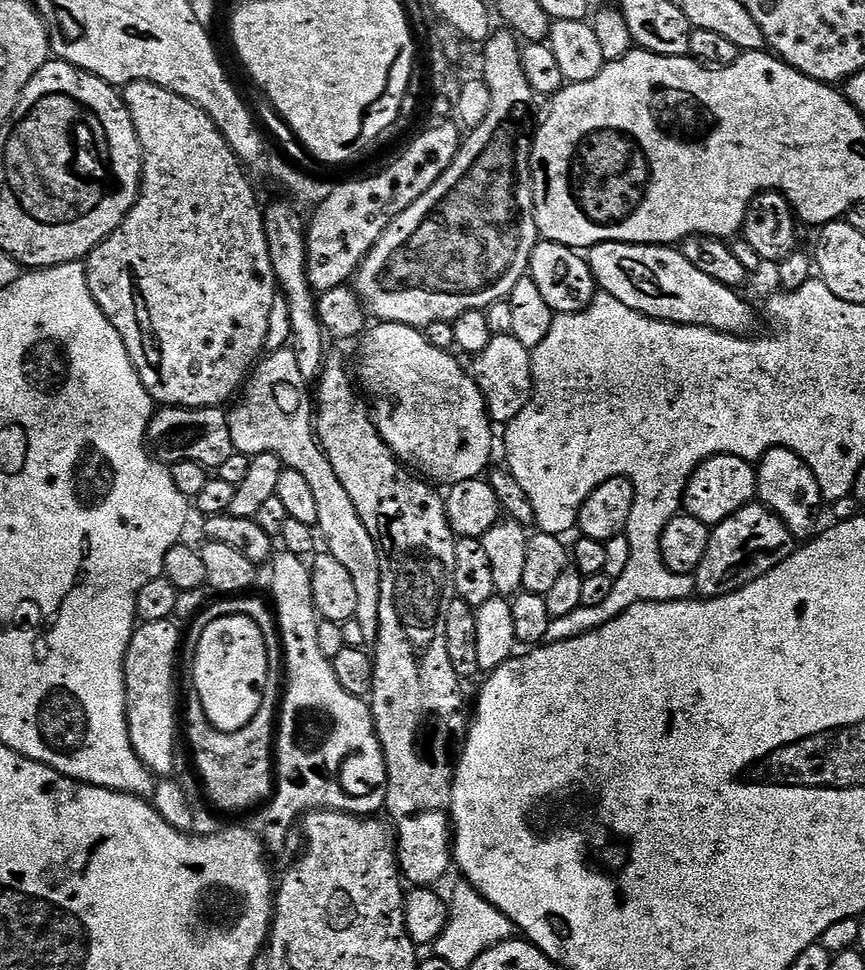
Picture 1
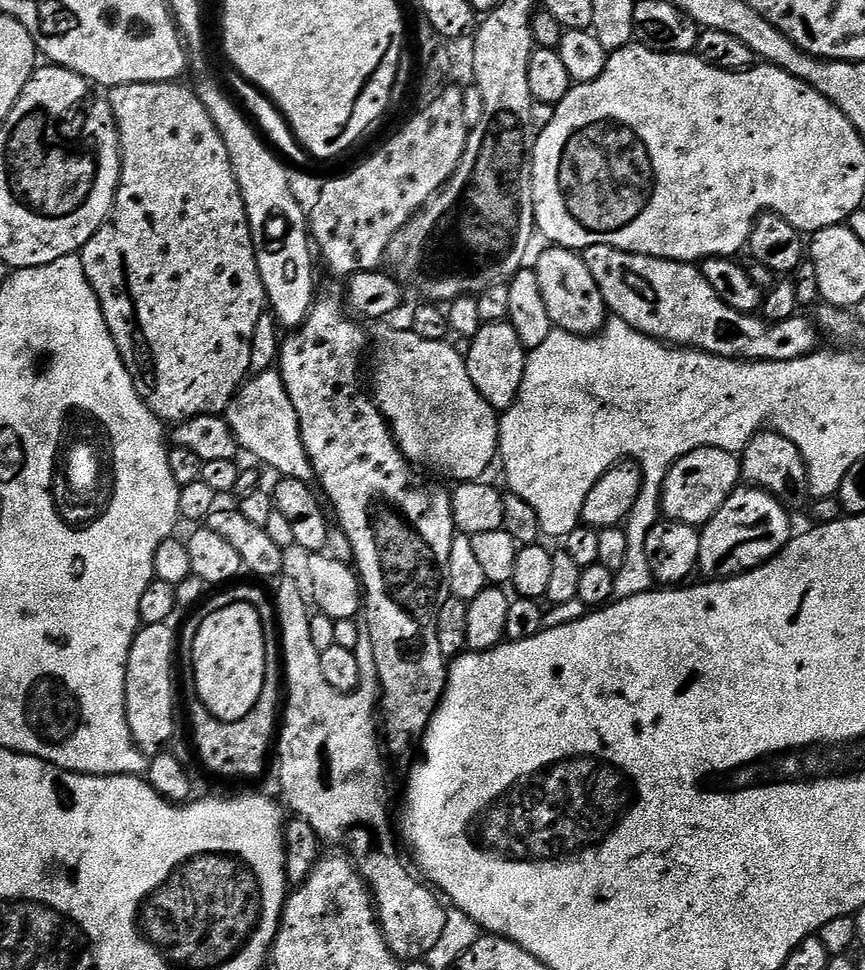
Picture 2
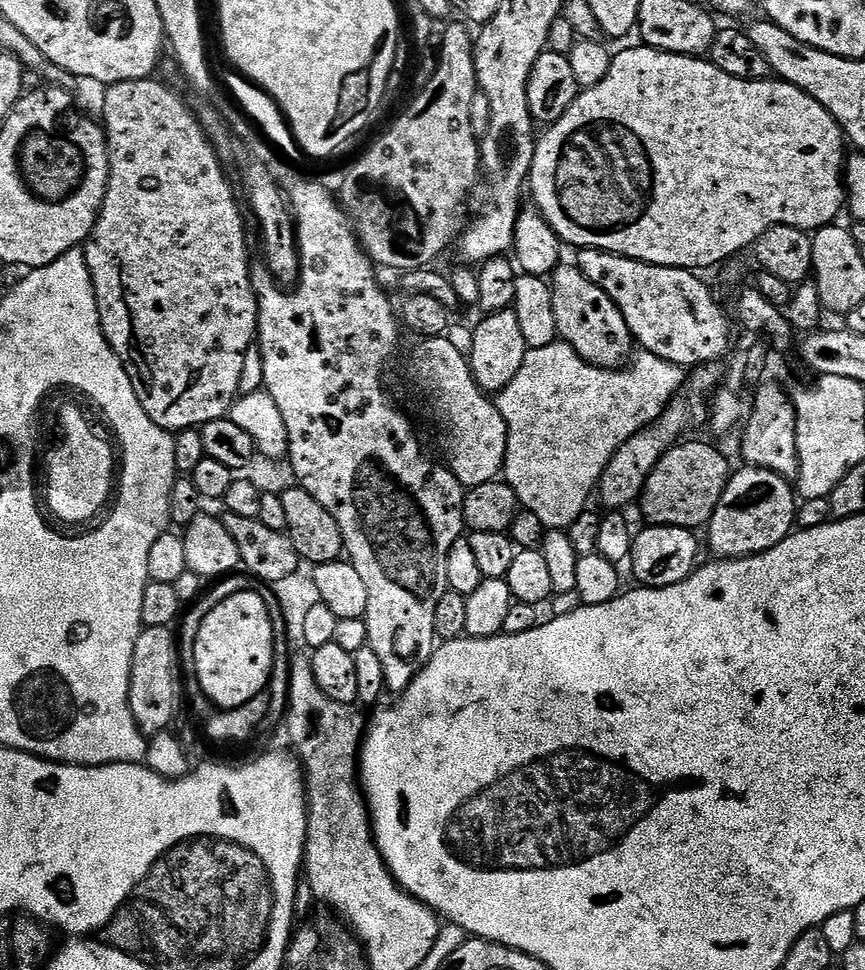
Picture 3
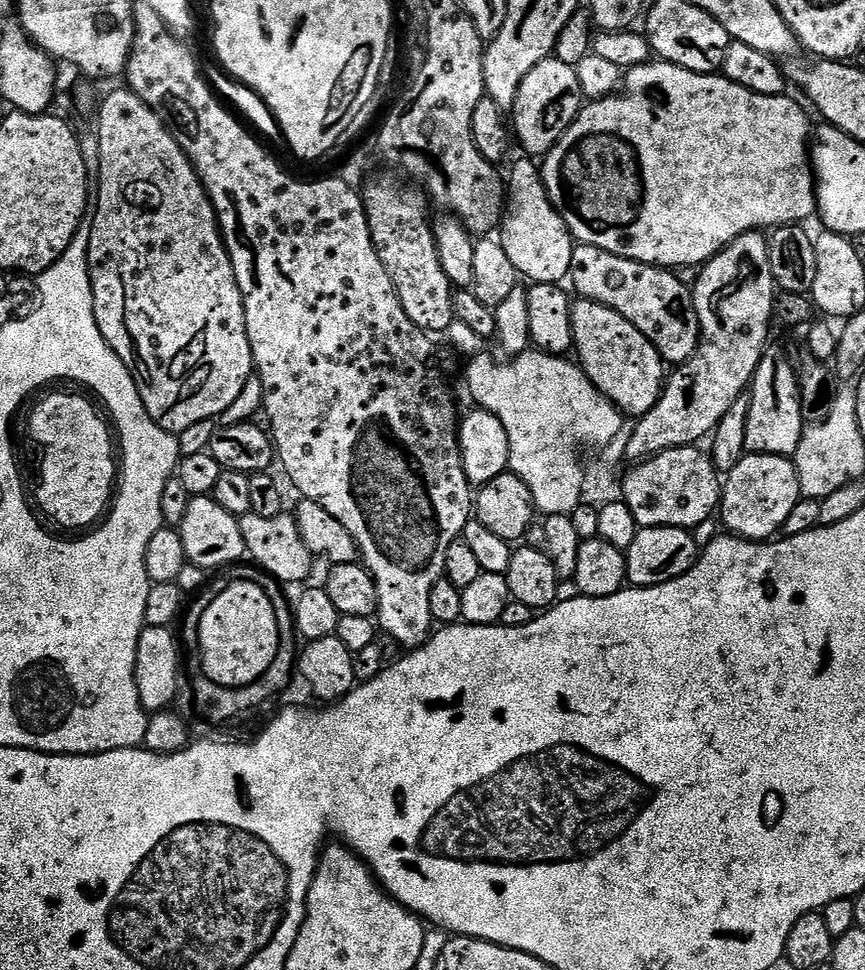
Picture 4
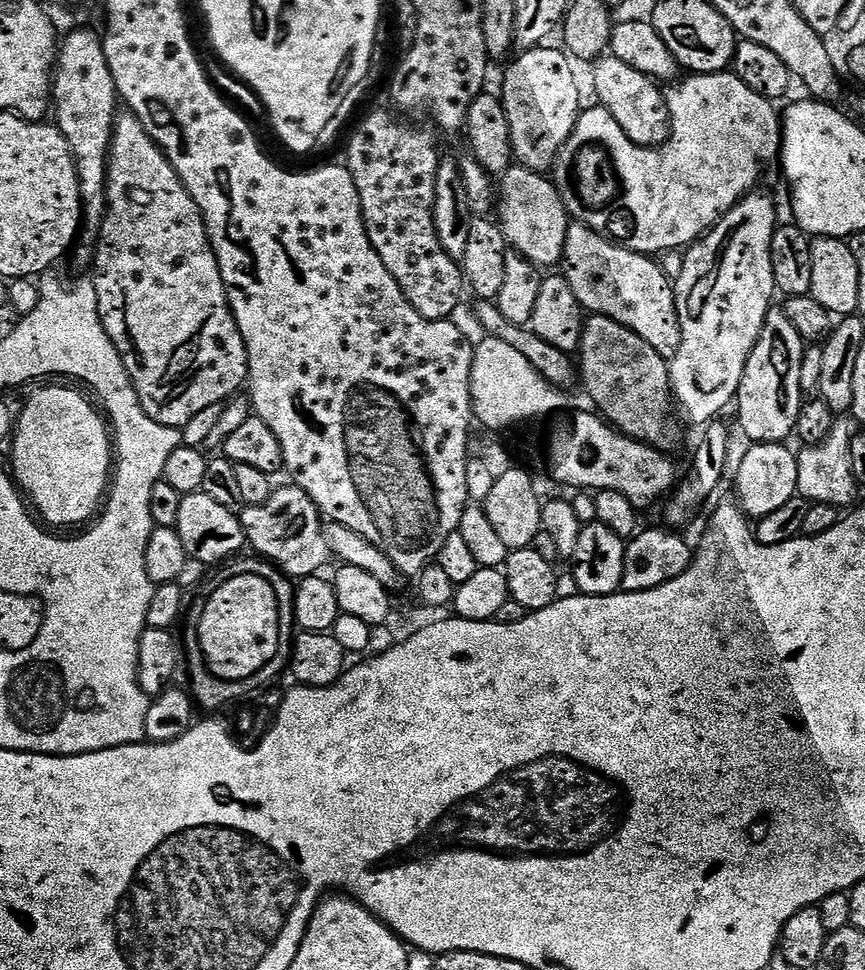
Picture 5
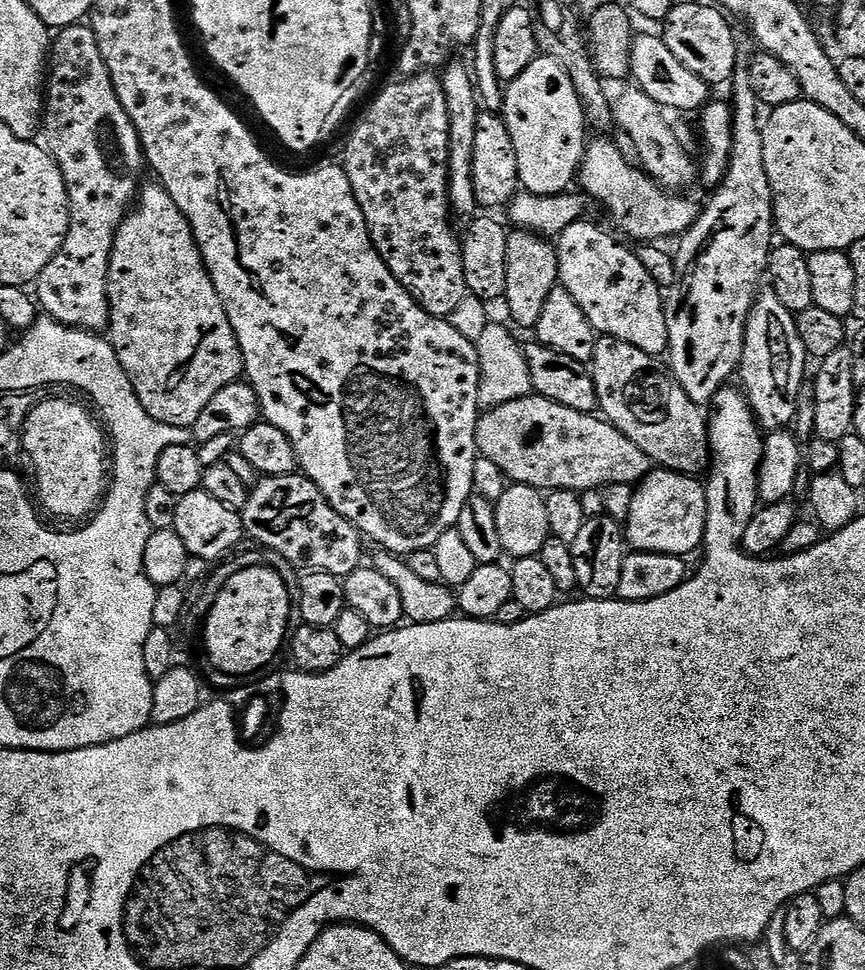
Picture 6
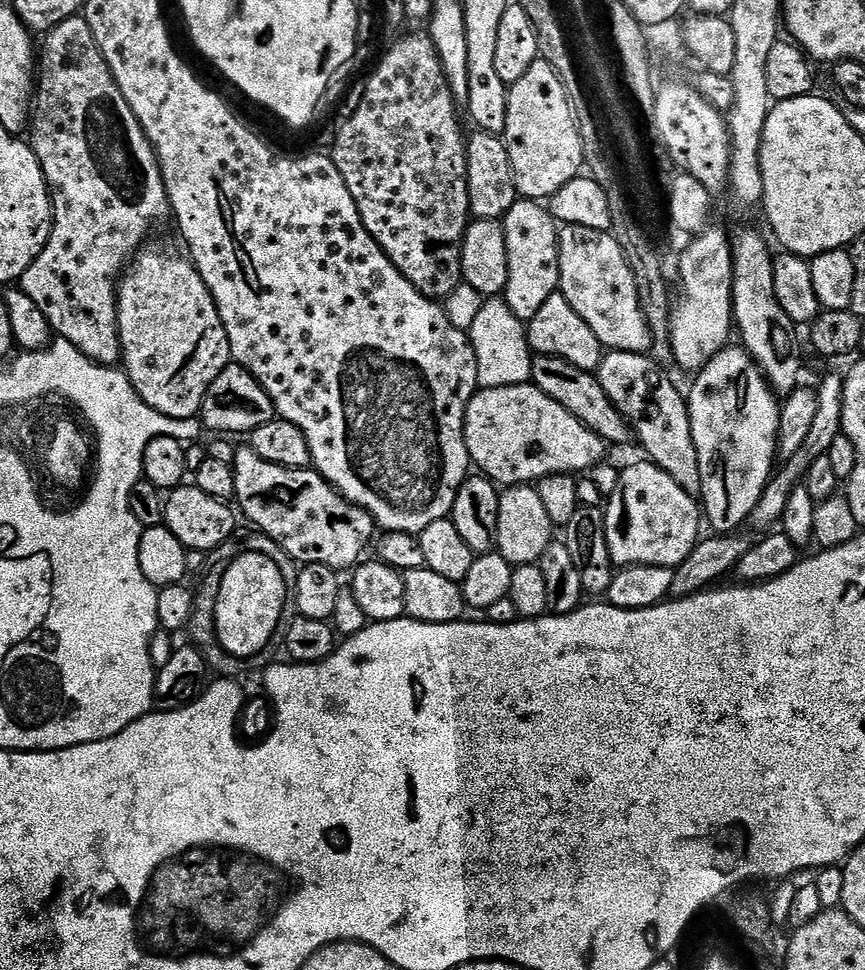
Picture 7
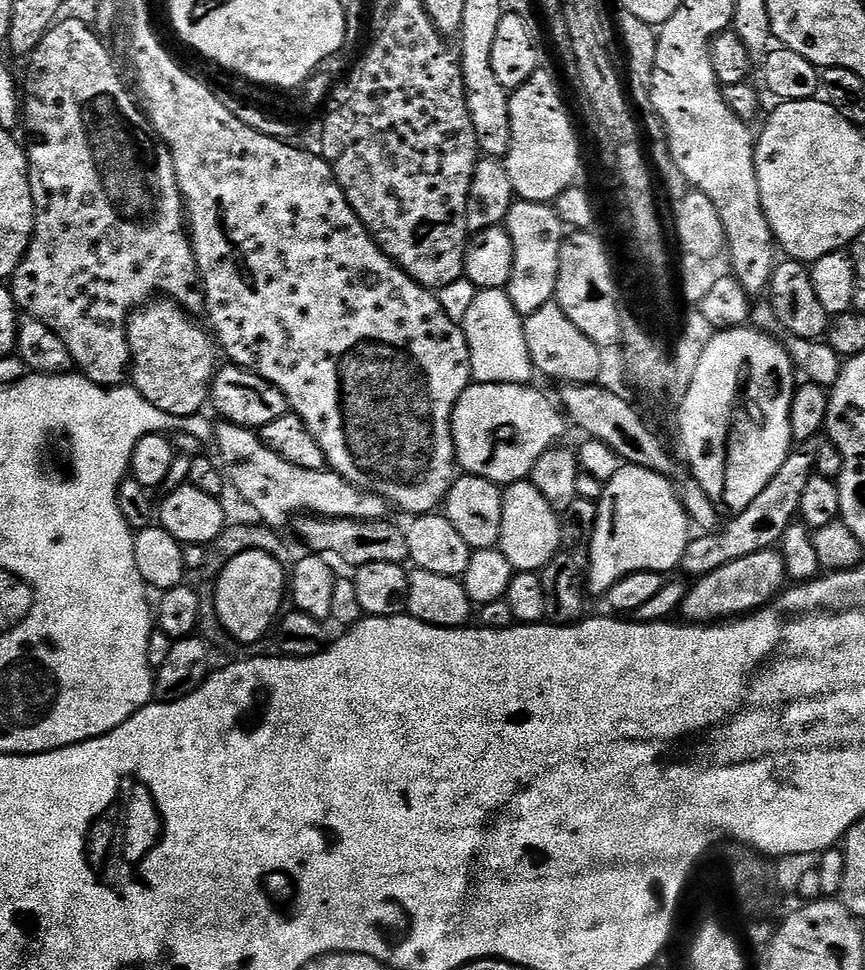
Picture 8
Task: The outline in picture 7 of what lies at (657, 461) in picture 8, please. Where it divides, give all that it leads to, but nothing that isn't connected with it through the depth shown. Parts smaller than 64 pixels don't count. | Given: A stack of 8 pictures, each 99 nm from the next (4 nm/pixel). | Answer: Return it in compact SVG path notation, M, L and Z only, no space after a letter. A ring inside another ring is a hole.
M536 356L532 361L531 381L536 388L542 390L564 409L570 410L570 414L574 414L588 429L594 430L605 443L609 445L633 443L634 433L631 425L609 402L609 396L602 390L599 379L593 373L578 370L576 366L553 356Z

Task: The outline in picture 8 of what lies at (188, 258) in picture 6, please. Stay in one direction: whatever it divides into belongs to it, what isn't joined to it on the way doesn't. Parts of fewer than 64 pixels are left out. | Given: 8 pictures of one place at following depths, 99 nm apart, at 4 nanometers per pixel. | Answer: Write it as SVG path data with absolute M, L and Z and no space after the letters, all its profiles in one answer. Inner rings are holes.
M160 298L133 312L128 321L128 345L132 351L131 383L146 397L152 408L162 410L173 418L195 417L199 413L196 411L203 404L209 403L212 381L218 371L218 363L216 364L218 348L209 329L199 328L192 320L195 319L179 304L167 298Z

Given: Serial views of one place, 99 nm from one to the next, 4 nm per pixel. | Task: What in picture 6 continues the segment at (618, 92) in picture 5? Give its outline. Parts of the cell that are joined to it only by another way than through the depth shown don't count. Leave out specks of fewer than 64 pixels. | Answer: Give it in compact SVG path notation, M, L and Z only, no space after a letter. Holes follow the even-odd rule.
M629 87L629 92L624 92L620 97L611 101L611 119L628 135L632 148L636 151L635 159L639 167L652 177L655 183L672 194L680 194L698 180L698 164L688 157L686 149L680 145L678 137L672 133L668 125L665 109L661 108L654 98L650 98L639 88Z

